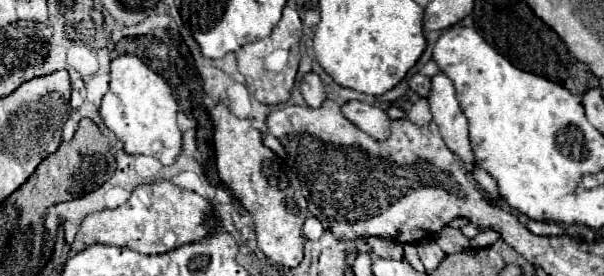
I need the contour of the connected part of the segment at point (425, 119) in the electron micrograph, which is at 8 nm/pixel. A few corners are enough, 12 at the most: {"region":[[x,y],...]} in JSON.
{"region":[[425,98],[411,106],[409,120],[425,126],[433,120]]}

